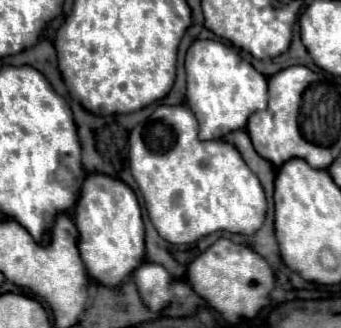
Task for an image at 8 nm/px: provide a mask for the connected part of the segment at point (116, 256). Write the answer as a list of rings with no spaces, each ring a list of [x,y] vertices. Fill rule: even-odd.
[[[90,174],[86,178],[86,186],[82,188],[82,198],[74,208],[74,222],[80,232],[78,248],[86,264],[86,270],[102,286],[110,286],[110,288],[122,286],[124,280],[144,262],[144,224],[142,224],[140,204],[136,200],[136,194],[122,180],[106,178],[106,174]]]

